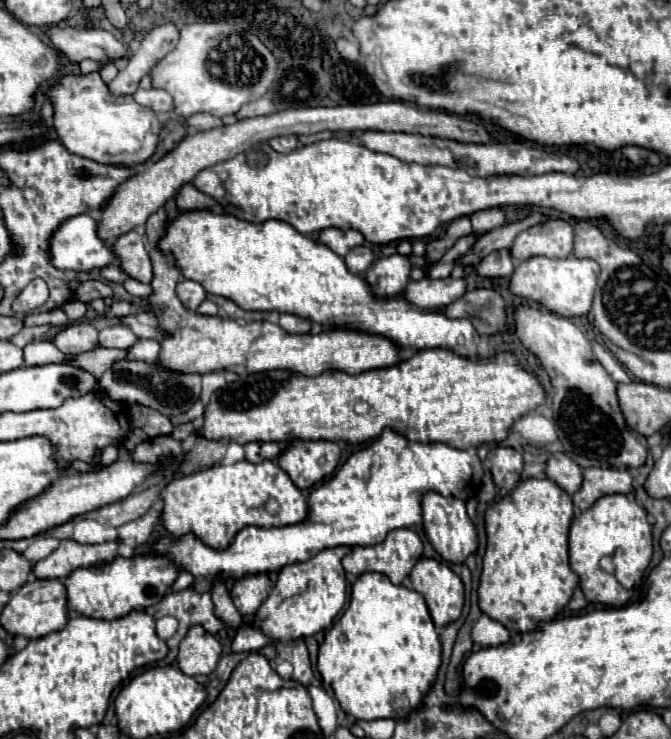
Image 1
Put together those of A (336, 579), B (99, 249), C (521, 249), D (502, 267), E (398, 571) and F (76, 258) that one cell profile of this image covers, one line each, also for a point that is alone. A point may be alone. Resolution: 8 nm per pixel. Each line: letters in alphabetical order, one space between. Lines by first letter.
A
B F
C
D
E

